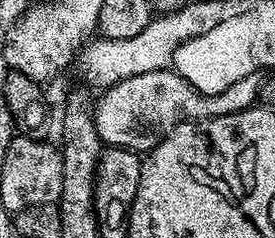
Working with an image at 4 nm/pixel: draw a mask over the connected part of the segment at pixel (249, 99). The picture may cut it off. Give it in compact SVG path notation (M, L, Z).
M168 68L131 76L106 89L100 96L102 98L97 107L92 107L91 113L102 143L106 147L148 152L154 150L177 127L177 123L186 119L218 118L249 109L259 98L259 78L257 74L251 74L218 95L203 95L174 69Z

